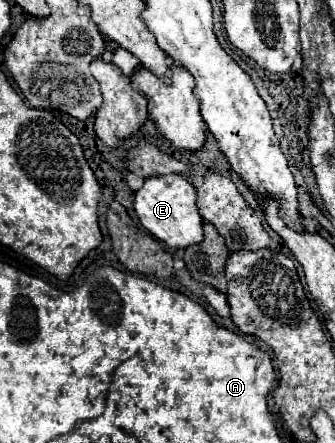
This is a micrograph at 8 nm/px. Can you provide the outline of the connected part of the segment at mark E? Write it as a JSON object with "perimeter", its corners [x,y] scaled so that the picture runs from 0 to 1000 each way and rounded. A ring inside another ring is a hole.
{"perimeter":[[[537,393],[448,397],[424,424],[400,433],[400,474],[418,506],[472,542],[490,542],[513,560],[561,560],[603,542],[603,492],[585,470],[585,429]]]}

